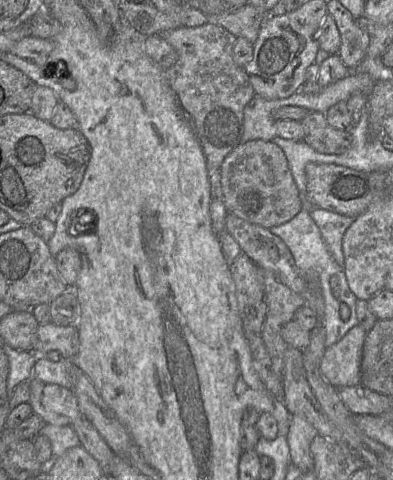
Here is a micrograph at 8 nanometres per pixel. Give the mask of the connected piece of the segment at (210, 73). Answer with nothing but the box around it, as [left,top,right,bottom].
[159,21,255,176]

